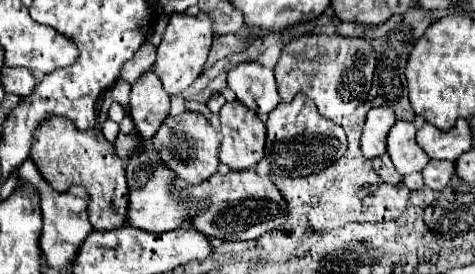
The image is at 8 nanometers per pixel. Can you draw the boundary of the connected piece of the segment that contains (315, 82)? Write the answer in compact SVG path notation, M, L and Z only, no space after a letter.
M316 35L298 37L284 45L280 59L274 67L274 77L282 103L290 103L296 93L306 93L318 107L318 113L326 119L352 115L358 103L362 103L372 85L376 57L374 49L364 39L344 35Z

